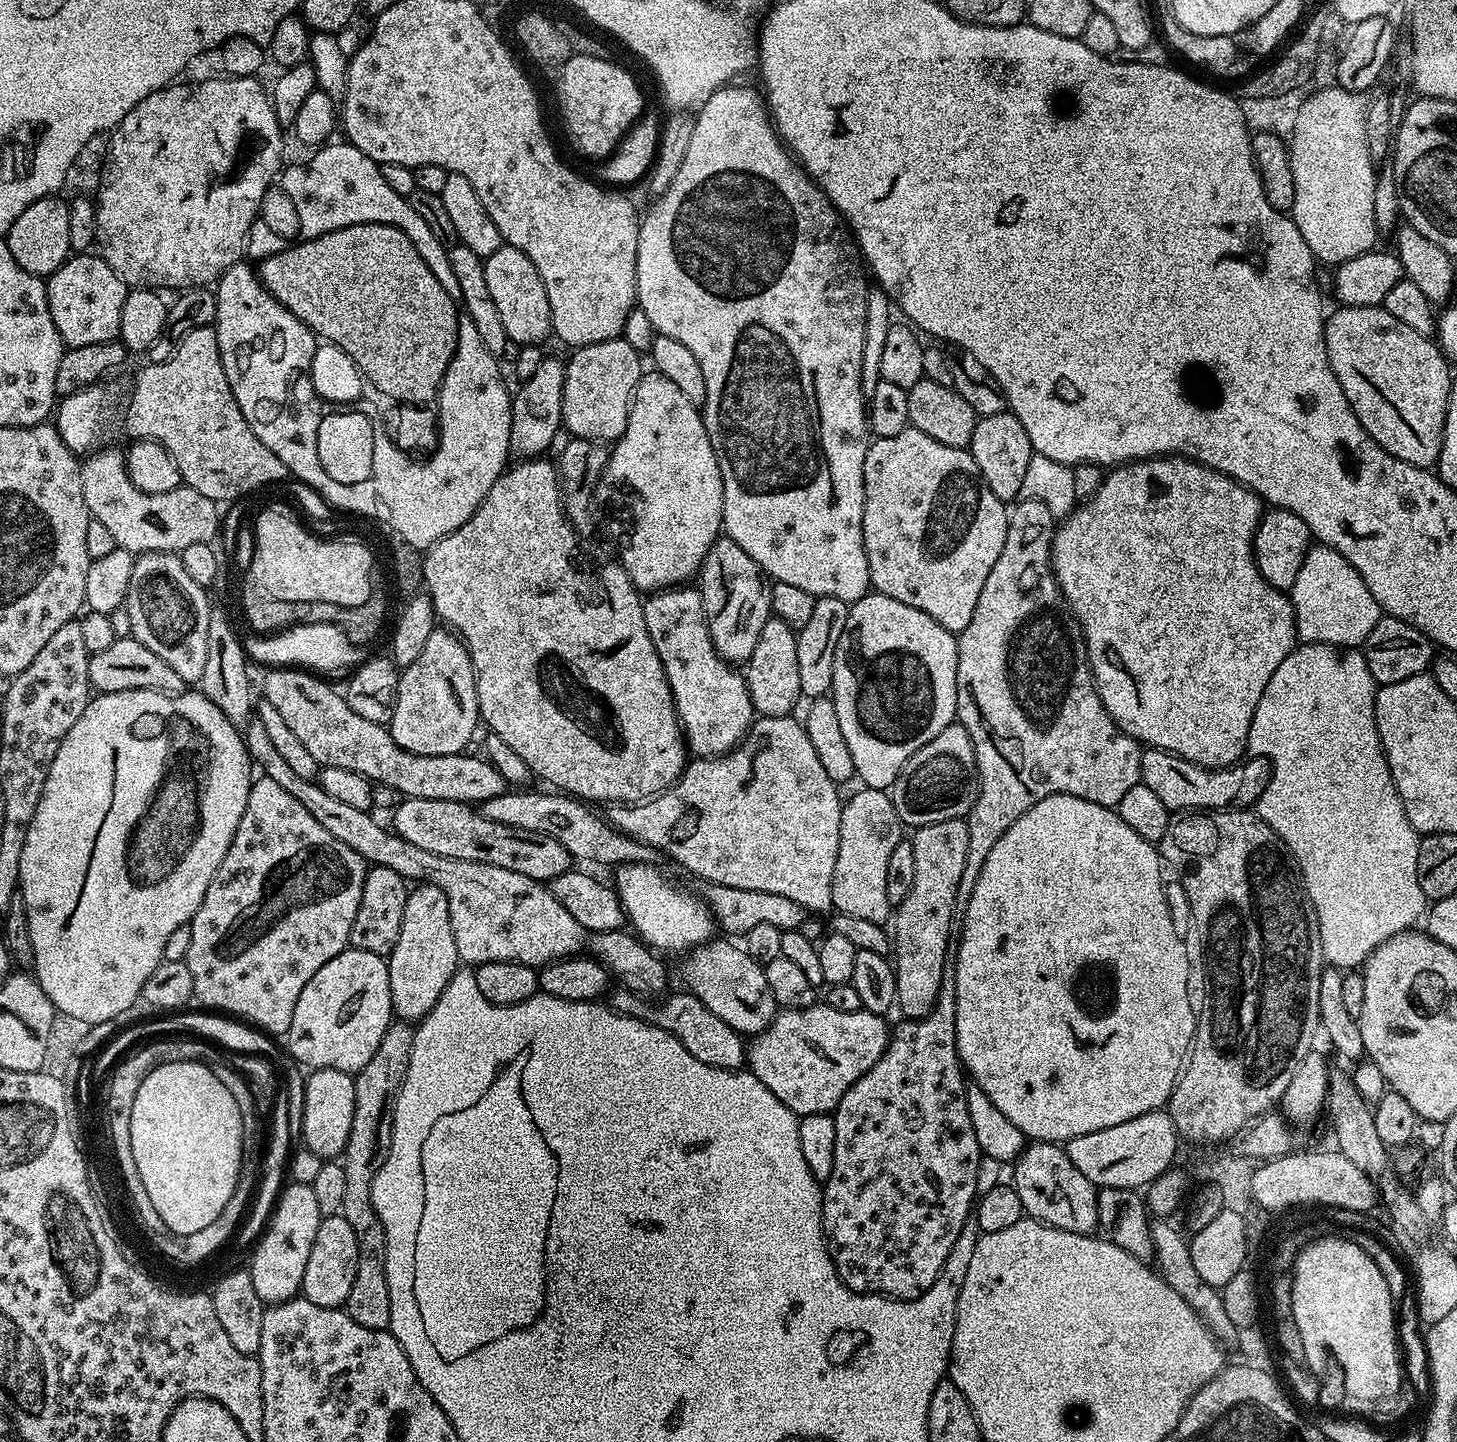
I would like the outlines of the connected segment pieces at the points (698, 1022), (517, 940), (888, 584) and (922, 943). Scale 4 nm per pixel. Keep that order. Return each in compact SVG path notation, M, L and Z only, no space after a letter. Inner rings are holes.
M623 986L617 987L617 989L610 1001L613 1012L646 1020L649 1024L674 1034L674 1038L678 1038L682 1042L682 1046L686 1046L686 1050L690 1050L690 1054L694 1054L694 1058L698 1058L698 1062L706 1062L706 1066L733 1070L745 1067L745 1037L730 1026L726 1026L726 1022L722 1022L722 1018L718 1018L718 1014L706 1010L706 1006L702 1006L700 999L691 992L681 990L681 992L674 993L675 991L673 991L671 994L665 995L659 1002L649 1002L645 997L630 992Z
M255 718L249 720L242 734L253 765L263 775L269 776L273 782L278 782L278 786L282 786L286 794L298 798L298 802L306 806L306 811L329 834L334 834L338 842L346 842L346 846L350 846L350 850L354 850L354 854L361 856L369 865L390 866L390 870L398 870L398 874L402 874L405 880L434 884L442 890L442 894L446 894L446 902L450 906L450 930L454 930L461 965L479 966L486 962L518 962L540 970L545 965L563 960L565 957L575 957L585 951L584 943L590 940L590 934L566 911L566 906L562 906L562 902L554 898L551 887L547 883L526 878L526 874L514 874L514 870L502 870L502 866L486 866L486 862L466 862L462 858L446 858L438 854L430 854L430 850L421 850L419 846L406 842L398 833L389 830L385 825L384 829L375 820L372 812L363 812L330 798L320 789L316 780L302 778L294 769L286 766L286 762L270 742L260 720Z
M911 426L904 428L902 434L890 434L890 438L878 436L869 443L864 463L862 534L866 546L866 558L870 566L872 588L886 594L886 598L906 602L906 606L914 606L914 610L922 610L922 614L930 614L930 618L934 618L934 622L938 622L946 631L958 634L966 630L966 626L970 626L970 618L974 618L974 606L978 606L978 594L982 594L982 586L986 586L986 577L989 576L990 570L994 570L994 562L998 562L998 554L1002 554L1002 546L1006 546L1009 515L1005 501L999 500L990 490L990 486L986 486L968 448L955 448L946 446L943 442L934 442L930 434L922 434L922 430Z
M961 818L930 822L919 825L913 832L916 833L911 833L910 839L914 846L914 886L894 908L896 1008L909 1021L920 1020L936 1005L942 970L950 959L948 939L954 936L952 919L958 916L958 882L962 882L962 870L966 870L968 821Z

